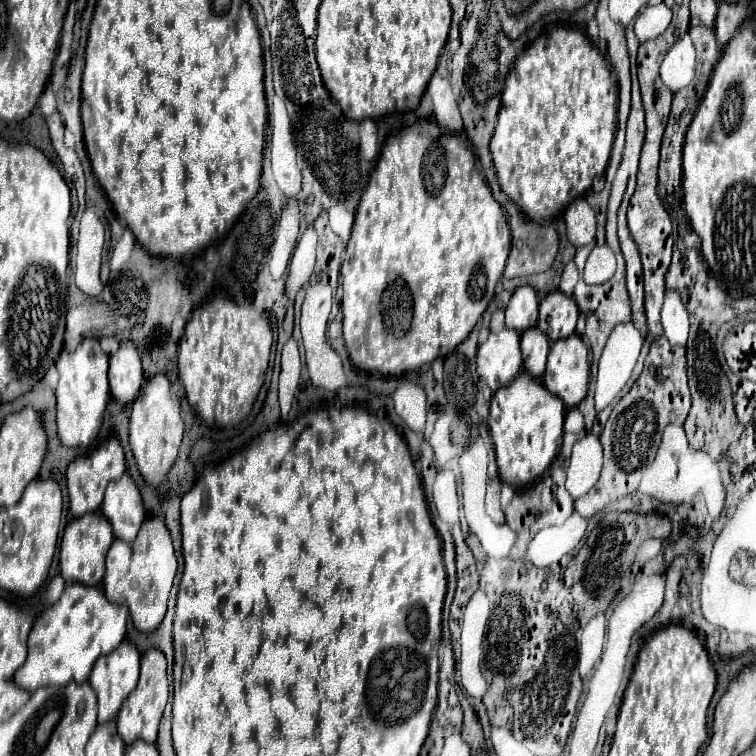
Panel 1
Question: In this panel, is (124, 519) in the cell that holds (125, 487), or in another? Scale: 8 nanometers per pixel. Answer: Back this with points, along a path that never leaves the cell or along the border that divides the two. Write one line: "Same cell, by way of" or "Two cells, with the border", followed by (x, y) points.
Same cell, by way of (127, 503)

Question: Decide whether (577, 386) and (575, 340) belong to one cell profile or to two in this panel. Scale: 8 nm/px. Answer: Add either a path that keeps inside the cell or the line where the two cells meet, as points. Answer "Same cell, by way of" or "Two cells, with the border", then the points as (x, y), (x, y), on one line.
Same cell, by way of (578, 373), (580, 354)

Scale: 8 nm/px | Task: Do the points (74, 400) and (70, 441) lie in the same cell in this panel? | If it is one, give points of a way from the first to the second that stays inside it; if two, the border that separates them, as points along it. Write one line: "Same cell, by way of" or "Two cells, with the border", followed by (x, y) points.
Same cell, by way of (74, 420)

